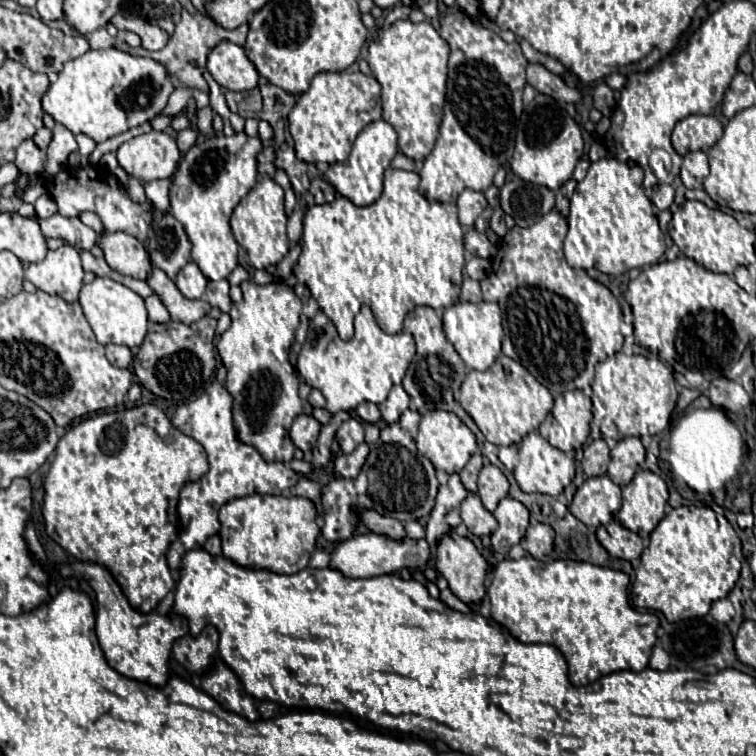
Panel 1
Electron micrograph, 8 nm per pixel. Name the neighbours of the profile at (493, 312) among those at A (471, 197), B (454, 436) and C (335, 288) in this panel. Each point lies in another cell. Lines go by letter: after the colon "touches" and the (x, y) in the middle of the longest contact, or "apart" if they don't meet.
A: apart
B: apart
C: touches (450, 305)

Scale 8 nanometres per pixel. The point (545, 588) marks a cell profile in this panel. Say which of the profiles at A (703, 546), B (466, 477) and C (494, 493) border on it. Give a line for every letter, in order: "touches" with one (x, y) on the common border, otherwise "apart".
A: touches (635, 606)
B: apart
C: apart

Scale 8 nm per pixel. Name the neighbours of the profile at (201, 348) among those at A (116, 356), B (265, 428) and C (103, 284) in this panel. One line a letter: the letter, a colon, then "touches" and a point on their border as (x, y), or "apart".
A: touches (132, 360)
B: touches (215, 351)
C: touches (144, 338)

